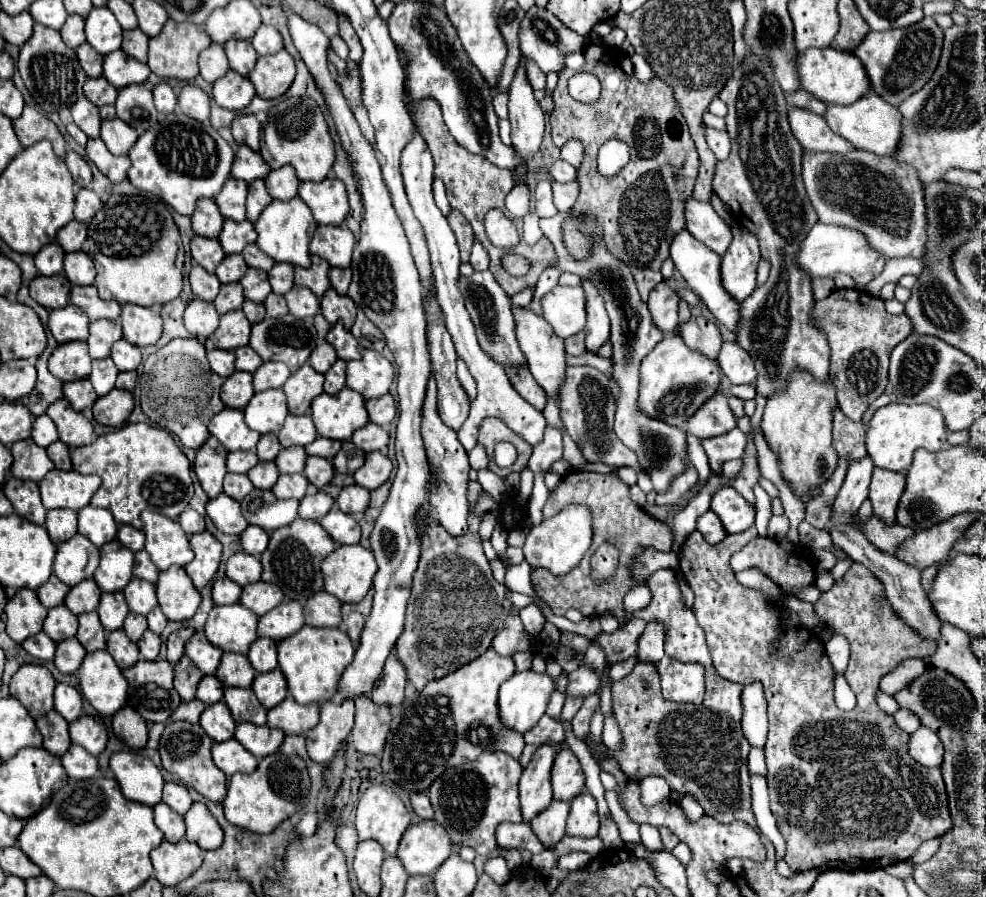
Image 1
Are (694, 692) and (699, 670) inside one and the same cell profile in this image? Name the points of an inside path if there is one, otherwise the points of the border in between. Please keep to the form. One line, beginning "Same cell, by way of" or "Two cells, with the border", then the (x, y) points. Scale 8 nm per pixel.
Same cell, by way of (696, 681)

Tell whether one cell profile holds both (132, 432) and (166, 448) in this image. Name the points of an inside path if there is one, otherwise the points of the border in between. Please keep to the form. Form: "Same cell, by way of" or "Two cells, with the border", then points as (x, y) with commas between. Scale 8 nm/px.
Same cell, by way of (150, 444)

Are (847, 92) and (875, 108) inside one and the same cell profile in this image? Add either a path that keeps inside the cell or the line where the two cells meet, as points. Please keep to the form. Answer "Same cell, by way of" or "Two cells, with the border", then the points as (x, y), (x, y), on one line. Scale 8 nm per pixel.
Two cells, with the border (827, 104), (844, 106), (852, 105), (853, 103), (855, 103), (857, 99), (860, 99), (860, 96), (866, 95), (870, 90)

